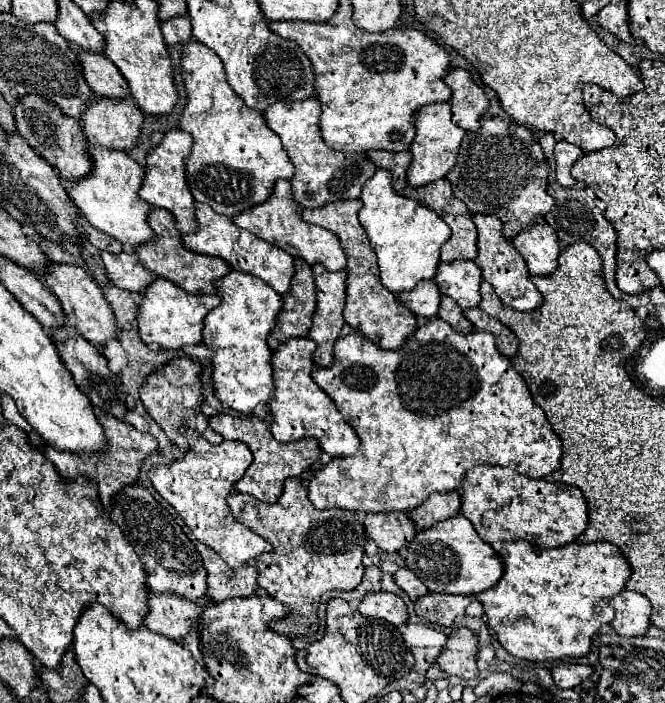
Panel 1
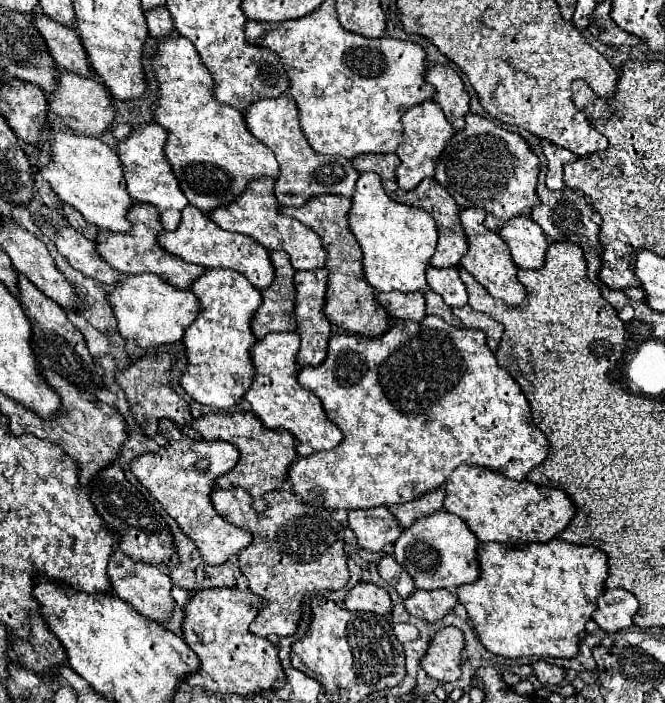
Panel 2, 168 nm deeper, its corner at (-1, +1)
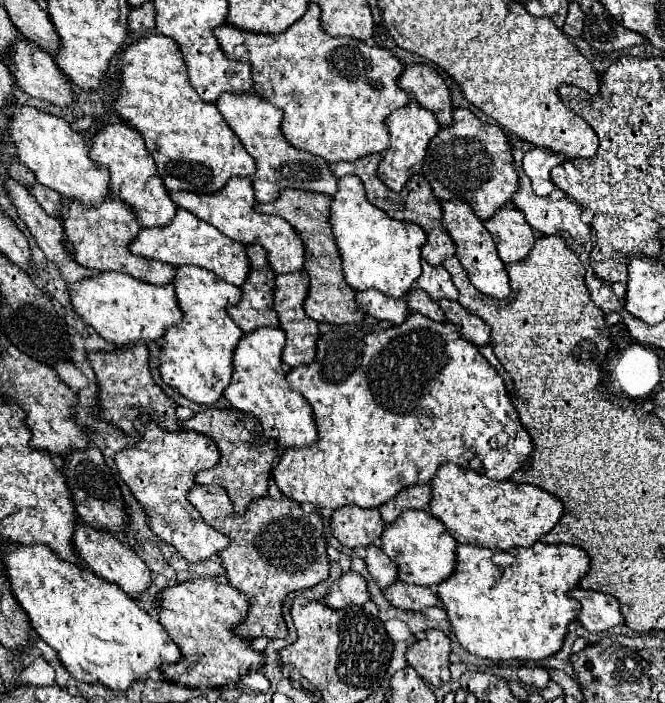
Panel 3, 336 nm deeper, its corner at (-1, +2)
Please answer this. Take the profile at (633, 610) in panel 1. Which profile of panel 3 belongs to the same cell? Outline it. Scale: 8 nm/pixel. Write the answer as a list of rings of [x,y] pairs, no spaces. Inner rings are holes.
[[[583,588],[571,590],[569,596],[573,596],[581,604],[581,610],[577,612],[577,620],[585,630],[595,634],[623,624],[619,604],[617,600],[613,600],[613,596]]]

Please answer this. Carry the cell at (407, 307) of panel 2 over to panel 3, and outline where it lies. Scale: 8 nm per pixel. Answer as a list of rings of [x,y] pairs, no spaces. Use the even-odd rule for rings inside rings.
[[[377,290],[355,292],[355,300],[357,300],[357,306],[367,316],[373,316],[377,320],[387,320],[391,324],[401,324],[409,314],[403,298],[397,298],[397,300],[387,298],[387,296],[381,296],[381,292]]]

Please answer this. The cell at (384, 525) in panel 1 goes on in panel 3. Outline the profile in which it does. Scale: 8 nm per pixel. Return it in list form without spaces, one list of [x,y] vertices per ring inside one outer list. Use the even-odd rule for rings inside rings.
[[[343,506],[337,508],[329,518],[331,534],[347,548],[377,544],[383,526],[385,524],[377,508]]]

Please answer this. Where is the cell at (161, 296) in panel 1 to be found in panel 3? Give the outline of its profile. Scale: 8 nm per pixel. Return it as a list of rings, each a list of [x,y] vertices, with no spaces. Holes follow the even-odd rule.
[[[101,272],[77,284],[69,284],[69,298],[73,312],[81,316],[85,324],[95,328],[101,338],[117,346],[159,340],[165,326],[173,326],[177,320],[181,320],[181,310],[177,308],[177,298],[173,296],[171,284],[153,286],[133,280],[123,272]]]

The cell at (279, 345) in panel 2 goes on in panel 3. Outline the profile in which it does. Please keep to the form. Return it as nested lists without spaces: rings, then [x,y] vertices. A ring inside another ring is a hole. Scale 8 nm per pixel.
[[[257,328],[243,334],[233,352],[233,376],[231,384],[223,390],[223,398],[227,398],[233,408],[251,412],[255,418],[259,418],[263,433],[254,445],[273,439],[277,440],[279,446],[313,446],[317,444],[313,408],[285,380],[281,362],[283,348],[285,332],[281,332],[281,328]]]

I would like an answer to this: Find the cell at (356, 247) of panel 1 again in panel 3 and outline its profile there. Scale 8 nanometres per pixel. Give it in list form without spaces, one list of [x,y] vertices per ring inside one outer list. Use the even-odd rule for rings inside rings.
[[[285,188],[279,192],[279,198],[271,204],[255,204],[253,210],[259,214],[275,214],[287,220],[295,232],[299,234],[305,246],[305,264],[303,270],[309,274],[309,292],[303,304],[303,310],[315,322],[327,324],[359,324],[365,314],[357,308],[353,300],[353,288],[349,288],[341,276],[341,258],[337,258],[337,248],[333,246],[333,234],[329,232],[329,204],[331,196],[309,192],[309,190],[295,190]]]

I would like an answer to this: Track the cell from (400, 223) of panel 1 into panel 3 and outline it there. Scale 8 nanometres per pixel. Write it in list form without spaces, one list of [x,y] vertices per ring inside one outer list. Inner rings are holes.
[[[343,176],[337,180],[337,192],[331,202],[329,224],[341,256],[345,282],[353,290],[379,290],[389,298],[403,298],[421,274],[421,244],[425,232],[417,224],[395,222],[373,204],[365,202],[361,180]]]

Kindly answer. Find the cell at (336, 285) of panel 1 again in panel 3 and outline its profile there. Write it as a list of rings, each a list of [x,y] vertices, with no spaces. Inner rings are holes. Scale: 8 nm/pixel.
[[[303,270],[299,272],[291,272],[291,274],[281,274],[275,276],[273,280],[275,288],[273,288],[273,308],[277,312],[277,318],[281,322],[281,330],[287,336],[285,348],[283,348],[283,364],[287,364],[289,368],[293,366],[301,366],[301,364],[311,364],[313,356],[315,356],[315,348],[317,348],[317,338],[319,338],[319,328],[317,322],[311,320],[305,310],[303,310],[303,300],[309,292],[309,276],[305,276]]]

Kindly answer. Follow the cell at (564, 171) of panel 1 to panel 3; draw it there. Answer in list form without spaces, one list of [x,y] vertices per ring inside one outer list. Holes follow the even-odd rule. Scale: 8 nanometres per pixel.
[[[531,148],[523,156],[523,170],[529,176],[531,188],[537,196],[549,196],[549,192],[555,190],[555,184],[551,182],[549,172],[563,160],[565,160],[563,156],[547,152],[545,148]]]

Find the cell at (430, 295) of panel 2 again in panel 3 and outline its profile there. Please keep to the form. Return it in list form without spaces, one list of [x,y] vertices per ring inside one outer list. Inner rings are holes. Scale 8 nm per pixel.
[[[417,286],[411,288],[409,296],[405,296],[405,302],[407,302],[409,312],[419,312],[419,314],[435,320],[435,322],[445,322],[445,314],[441,312],[439,304],[433,302],[425,290],[421,290]]]

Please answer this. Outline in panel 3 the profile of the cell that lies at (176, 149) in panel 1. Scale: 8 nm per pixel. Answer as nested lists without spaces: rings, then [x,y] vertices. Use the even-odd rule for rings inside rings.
[[[123,122],[103,126],[89,142],[89,158],[95,164],[109,168],[111,194],[121,198],[135,210],[135,218],[141,228],[165,226],[173,220],[177,206],[169,200],[169,194],[157,176],[157,166],[153,164],[153,158],[149,156],[149,150],[145,148],[145,142],[141,140],[141,134],[137,130],[129,128]]]

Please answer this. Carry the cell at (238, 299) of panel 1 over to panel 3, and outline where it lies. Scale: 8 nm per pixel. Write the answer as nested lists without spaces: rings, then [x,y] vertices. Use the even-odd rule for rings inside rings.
[[[193,266],[177,268],[173,288],[183,318],[181,322],[165,328],[159,352],[161,380],[167,386],[177,388],[181,396],[195,404],[215,404],[231,380],[233,350],[243,336],[241,328],[237,328],[225,312],[229,304],[237,304],[237,300],[241,300],[241,290],[233,284],[225,284],[225,280],[213,276],[213,272]]]

